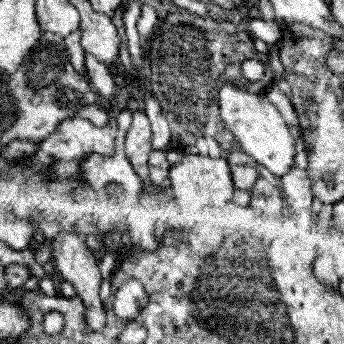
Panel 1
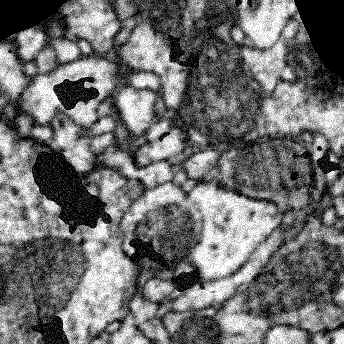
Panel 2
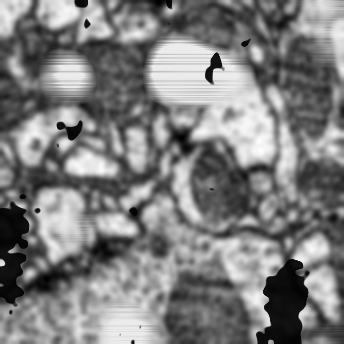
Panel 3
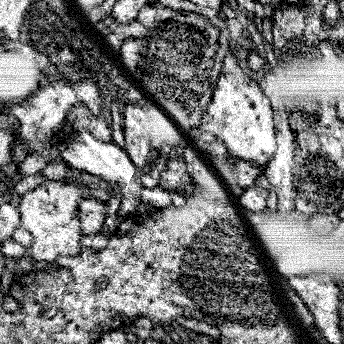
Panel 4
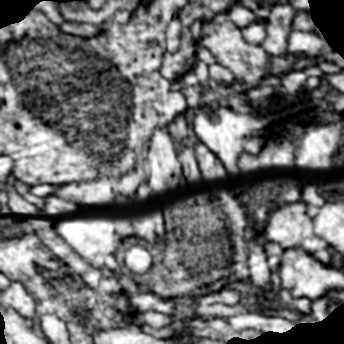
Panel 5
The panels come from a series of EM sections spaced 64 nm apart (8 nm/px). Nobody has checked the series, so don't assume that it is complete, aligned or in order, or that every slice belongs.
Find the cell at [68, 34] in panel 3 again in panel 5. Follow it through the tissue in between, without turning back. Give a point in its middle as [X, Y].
[313, 202]

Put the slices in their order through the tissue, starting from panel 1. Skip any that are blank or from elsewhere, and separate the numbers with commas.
1, 5, 4, 3, 2

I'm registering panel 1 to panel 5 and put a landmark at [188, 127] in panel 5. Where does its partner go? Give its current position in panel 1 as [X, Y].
[144, 186]

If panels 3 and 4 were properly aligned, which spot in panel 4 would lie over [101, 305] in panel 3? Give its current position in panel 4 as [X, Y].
[111, 264]

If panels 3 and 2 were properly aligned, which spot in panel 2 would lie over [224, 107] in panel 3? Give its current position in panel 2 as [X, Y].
[228, 217]

